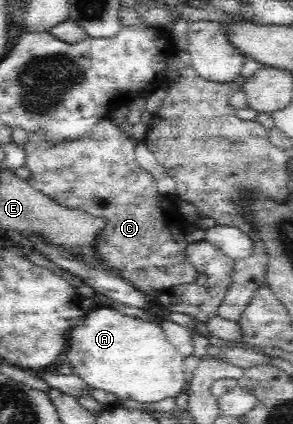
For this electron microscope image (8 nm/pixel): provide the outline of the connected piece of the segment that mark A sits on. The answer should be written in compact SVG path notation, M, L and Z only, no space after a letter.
M99 305L84 314L80 323L71 331L63 359L70 363L73 373L81 377L87 387L103 389L122 400L132 399L138 403L156 403L164 401L166 397L180 400L182 390L186 389L184 357L167 340L160 323L131 317L109 306Z

